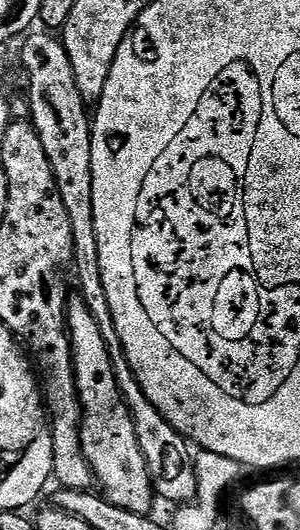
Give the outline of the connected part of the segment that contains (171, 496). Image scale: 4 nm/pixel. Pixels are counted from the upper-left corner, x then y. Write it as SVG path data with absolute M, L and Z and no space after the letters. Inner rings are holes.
M38 31L24 37L21 50L21 60L30 82L29 96L27 95L29 118L41 140L41 146L45 149L46 157L49 158L49 164L53 167L58 192L69 213L75 250L73 266L79 276L80 295L87 308L97 318L102 337L109 347L110 361L113 362L114 373L117 374L119 392L134 418L139 445L146 456L147 468L151 474L152 484L155 485L156 495L162 501L165 499L175 502L177 506L189 504L199 492L194 453L189 450L188 439L180 435L157 411L137 382L135 372L124 354L120 335L113 324L112 310L109 309L109 300L101 279L100 251L97 250L96 224L93 218L92 123L89 110L87 112L85 108L87 101L77 88L73 66L62 41L52 33Z

